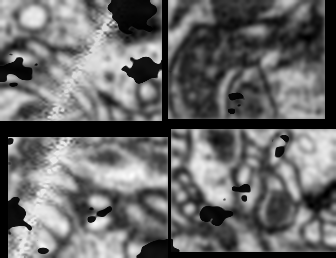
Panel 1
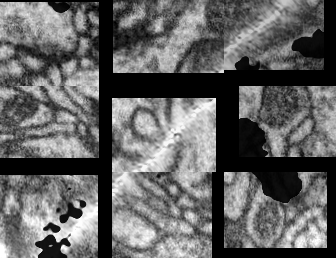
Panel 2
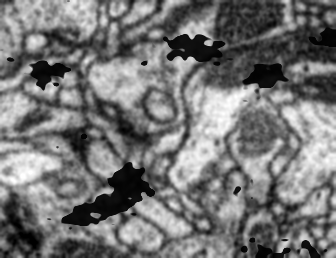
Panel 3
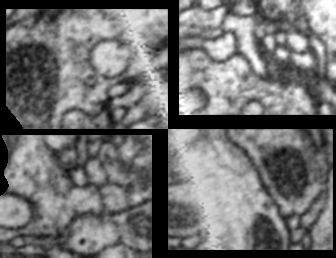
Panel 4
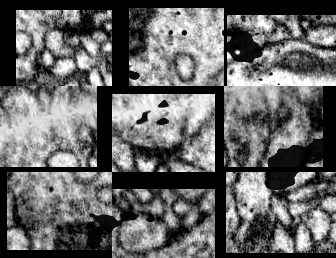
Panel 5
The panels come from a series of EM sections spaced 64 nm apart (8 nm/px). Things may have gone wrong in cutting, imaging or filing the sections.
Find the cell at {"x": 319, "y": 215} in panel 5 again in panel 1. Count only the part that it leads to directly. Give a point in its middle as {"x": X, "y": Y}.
{"x": 333, "y": 235}

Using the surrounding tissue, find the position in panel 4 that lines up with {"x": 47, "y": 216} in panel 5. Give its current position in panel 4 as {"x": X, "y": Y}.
{"x": 56, "y": 30}

